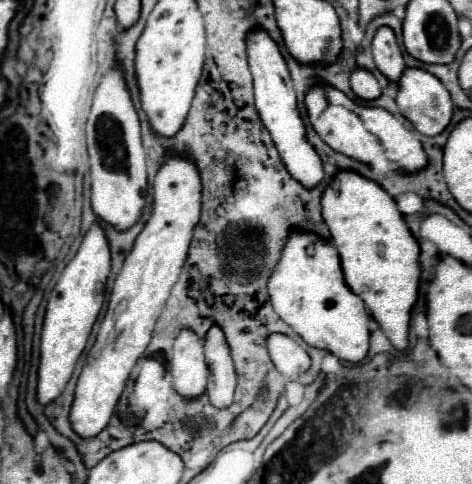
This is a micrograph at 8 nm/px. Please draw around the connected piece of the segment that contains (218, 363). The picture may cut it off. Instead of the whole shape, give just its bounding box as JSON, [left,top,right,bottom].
[204,325,236,407]

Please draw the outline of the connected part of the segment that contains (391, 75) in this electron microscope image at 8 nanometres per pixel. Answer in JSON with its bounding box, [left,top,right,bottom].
[372,25,406,85]

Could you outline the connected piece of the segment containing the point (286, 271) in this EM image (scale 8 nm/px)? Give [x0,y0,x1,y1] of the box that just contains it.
[268,229,370,363]

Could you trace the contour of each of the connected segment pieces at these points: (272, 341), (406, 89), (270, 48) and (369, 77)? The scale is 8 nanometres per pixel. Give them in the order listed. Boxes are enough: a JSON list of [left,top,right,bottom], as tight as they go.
[[266,333,310,379],[396,67,454,135],[246,27,324,185],[350,67,382,101]]

